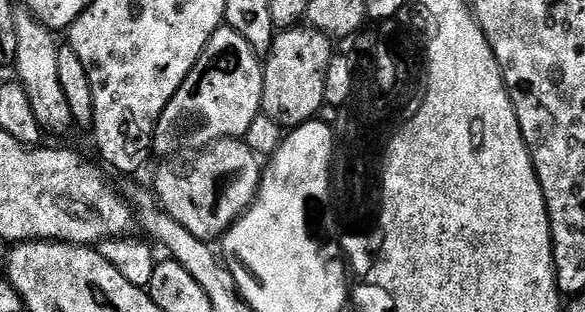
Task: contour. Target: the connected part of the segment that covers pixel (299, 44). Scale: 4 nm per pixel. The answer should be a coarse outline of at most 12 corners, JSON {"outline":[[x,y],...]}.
{"outline":[[295,27],[262,66],[262,113],[279,127],[326,105],[331,38]]}

